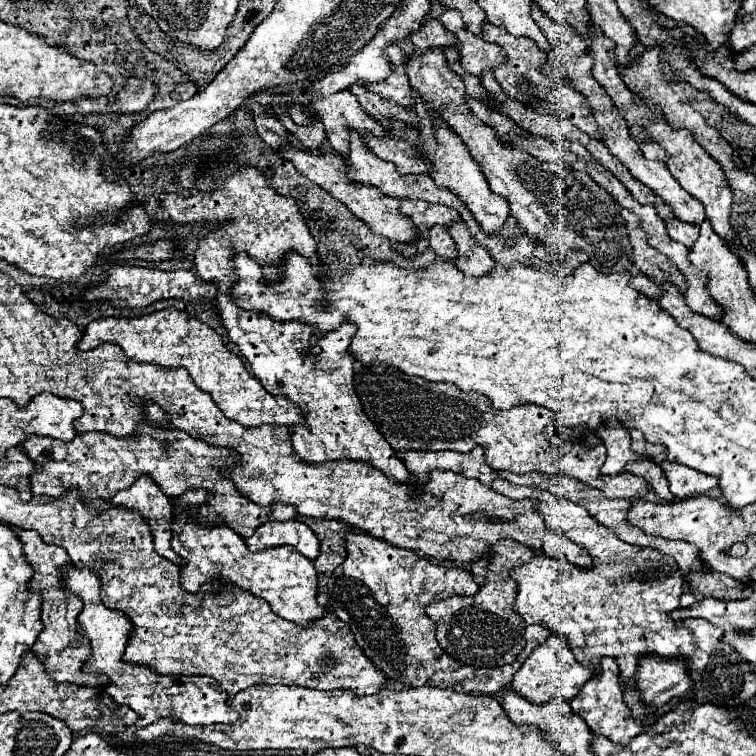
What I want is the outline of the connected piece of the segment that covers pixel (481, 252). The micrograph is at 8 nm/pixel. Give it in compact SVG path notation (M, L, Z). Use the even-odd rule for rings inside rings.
M462 219L446 225L446 231L456 241L456 247L460 251L458 269L462 269L464 275L490 273L490 269L494 267L494 257L490 255L490 251L486 247L480 247L474 241L474 237L470 235L470 231L466 229L466 225L464 225Z

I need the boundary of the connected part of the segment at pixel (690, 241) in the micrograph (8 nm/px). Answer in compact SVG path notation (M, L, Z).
M678 219L668 221L666 227L668 227L668 235L670 235L674 241L686 245L688 249L694 247L694 243L696 243L696 239L698 239L698 233L700 233L700 227L698 227L698 225L694 225L694 223L684 223L684 221L678 221Z

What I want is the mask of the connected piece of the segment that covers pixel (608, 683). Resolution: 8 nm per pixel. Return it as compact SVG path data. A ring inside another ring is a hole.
M614 657L600 659L600 673L596 673L590 681L586 681L586 685L580 689L580 693L570 703L572 703L572 711L578 713L588 723L592 733L604 735L614 743L626 745L632 737L636 737L644 729L642 721L634 719L632 709L628 709L628 705L624 703L624 687L622 687L620 669Z

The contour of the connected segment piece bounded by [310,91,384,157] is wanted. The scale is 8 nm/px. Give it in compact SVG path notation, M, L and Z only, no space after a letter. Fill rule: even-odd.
M338 91L330 97L314 99L310 101L310 107L318 113L318 119L324 123L326 137L332 149L342 157L348 157L350 149L348 129L354 129L360 135L364 135L366 131L376 135L384 133L382 125L378 125L378 121L362 109L362 105L350 91Z

